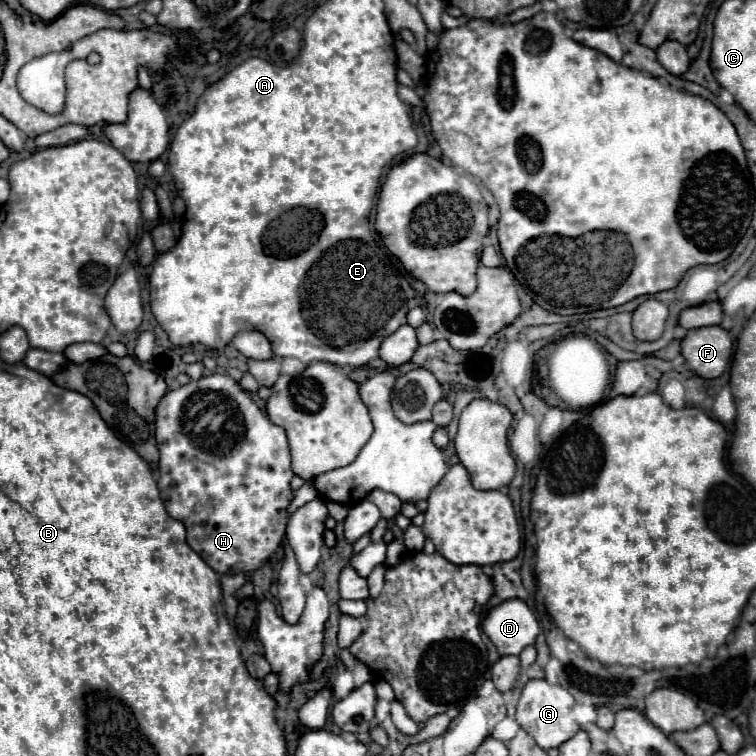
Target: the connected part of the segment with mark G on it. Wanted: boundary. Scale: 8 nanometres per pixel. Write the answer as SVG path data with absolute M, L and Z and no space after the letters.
M530 679L524 685L516 707L516 721L542 749L548 751L552 747L560 747L564 741L574 737L574 733L578 733L580 727L570 715L574 703L574 697L564 687L550 685L546 679Z

